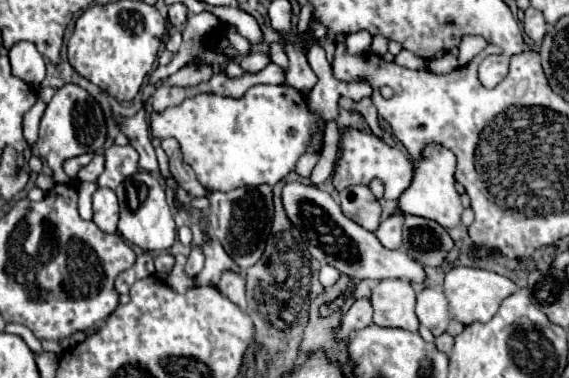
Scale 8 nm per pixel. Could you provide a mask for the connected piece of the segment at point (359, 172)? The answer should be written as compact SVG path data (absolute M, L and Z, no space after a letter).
M353 128L345 130L341 140L343 140L343 150L341 150L341 158L337 160L335 176L333 176L333 186L337 190L343 190L353 184L369 184L373 178L381 178L385 184L385 198L397 200L411 186L415 166L413 160L403 150L385 144L375 134L359 132Z

